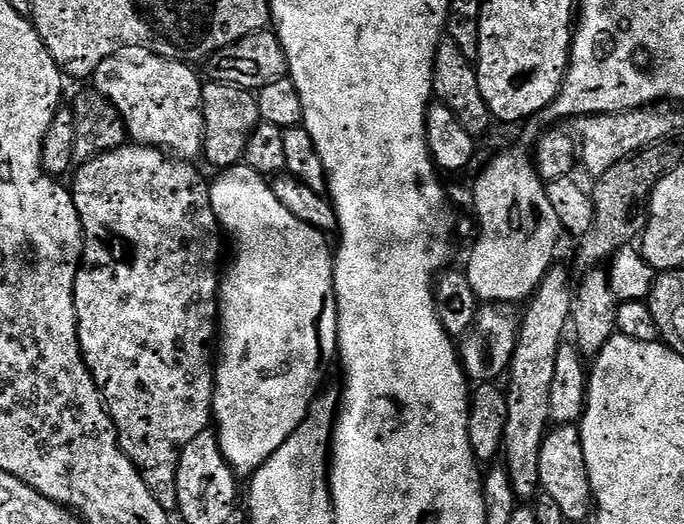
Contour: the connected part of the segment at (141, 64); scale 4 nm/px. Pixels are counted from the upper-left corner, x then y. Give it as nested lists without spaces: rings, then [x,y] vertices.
[[[128,50],[99,64],[90,80],[96,83],[93,84],[95,91],[101,92],[120,112],[129,137],[135,143],[167,150],[179,159],[192,162],[204,150],[204,109],[200,107],[202,80],[196,77],[196,70],[183,60],[167,60],[143,50]]]

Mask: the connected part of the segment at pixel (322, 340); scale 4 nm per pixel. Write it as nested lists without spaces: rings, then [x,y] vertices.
[[[241,162],[235,168],[225,168],[219,173],[220,176],[215,181],[211,181],[210,202],[214,206],[214,214],[220,220],[221,229],[225,233],[232,235],[232,240],[236,243],[236,261],[232,265],[227,265],[220,281],[220,295],[218,297],[218,332],[222,339],[218,344],[218,363],[216,364],[216,397],[212,403],[214,413],[214,424],[218,429],[220,437],[220,449],[224,457],[228,459],[228,464],[232,471],[237,474],[251,474],[259,470],[264,461],[270,459],[274,450],[302,426],[302,418],[310,410],[314,398],[320,395],[325,387],[324,379],[328,376],[328,367],[331,366],[332,360],[337,359],[338,345],[338,318],[336,317],[336,269],[334,267],[334,252],[326,241],[325,233],[319,228],[312,228],[305,220],[300,220],[278,198],[274,198],[274,190],[271,183],[260,173],[255,172],[247,164]]]

